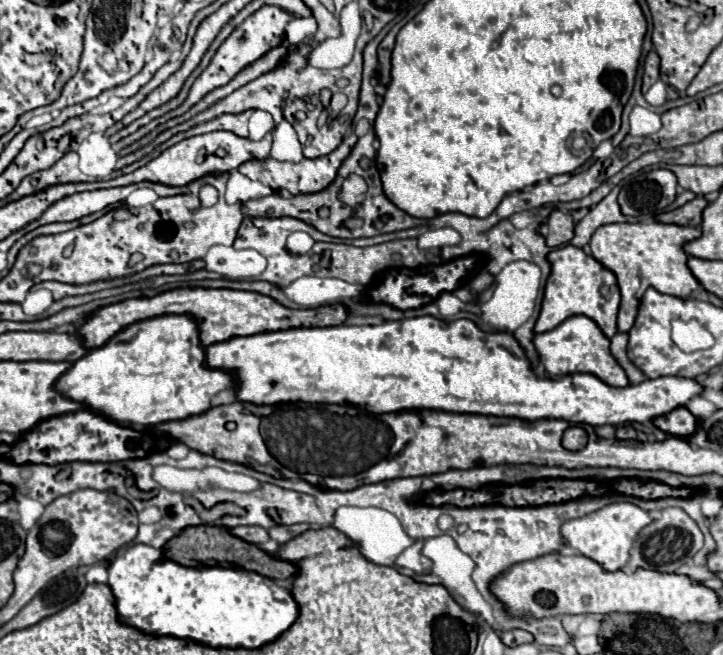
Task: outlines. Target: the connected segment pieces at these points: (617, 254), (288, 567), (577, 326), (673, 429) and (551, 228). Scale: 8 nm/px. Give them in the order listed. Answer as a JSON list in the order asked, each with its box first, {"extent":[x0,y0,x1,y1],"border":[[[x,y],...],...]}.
[{"extent":[590,222,700,332],"border":[[[624,222],[624,224],[606,224],[592,234],[590,254],[614,272],[620,288],[620,308],[618,308],[618,332],[628,332],[636,320],[638,304],[646,288],[654,286],[658,292],[668,292],[678,298],[688,298],[692,290],[698,288],[696,278],[686,266],[684,244],[698,238],[700,230],[692,226],[662,224],[662,222]]]},{"extent":[164,526,296,578],"border":[[[188,526],[184,528],[178,536],[170,538],[164,546],[164,560],[176,560],[178,564],[190,566],[190,568],[200,568],[200,566],[220,566],[220,568],[244,568],[250,572],[260,572],[262,576],[268,578],[290,578],[296,574],[296,568],[284,560],[278,560],[254,544],[248,544],[228,532],[228,528],[220,526]]]},{"extent":[532,316,628,386],"border":[[[570,316],[556,328],[536,334],[532,342],[536,344],[540,362],[544,364],[546,374],[550,378],[560,378],[560,376],[574,374],[574,372],[586,372],[586,374],[594,374],[608,386],[628,386],[626,372],[620,368],[620,364],[610,354],[610,340],[586,316]]]},{"extent":[654,408,696,436],"border":[[[676,408],[654,420],[654,424],[672,436],[690,436],[696,428],[696,418],[686,408]]]},{"extent":[546,210,574,248],"border":[[[552,210],[548,216],[548,236],[546,236],[546,244],[550,248],[568,244],[574,236],[574,218],[572,214],[560,212],[560,210]]]}]

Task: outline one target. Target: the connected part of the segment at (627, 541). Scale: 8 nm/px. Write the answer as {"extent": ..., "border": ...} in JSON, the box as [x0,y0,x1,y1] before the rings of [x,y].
{"extent":[562,502,652,572],"border":[[[614,502],[614,504],[608,504],[600,510],[596,510],[596,512],[586,514],[582,518],[574,518],[574,520],[564,522],[562,536],[570,546],[578,548],[584,556],[602,564],[604,570],[614,572],[614,570],[620,570],[626,566],[626,562],[630,560],[630,550],[632,550],[632,544],[634,544],[638,532],[644,526],[648,526],[650,522],[652,522],[650,514],[642,508],[638,508],[636,504]]]}

